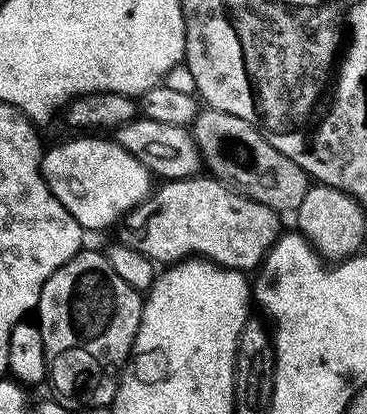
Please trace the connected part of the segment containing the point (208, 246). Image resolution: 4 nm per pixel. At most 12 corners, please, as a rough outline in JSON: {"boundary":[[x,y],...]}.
{"boundary":[[212,176],[156,186],[120,244],[155,263],[253,271],[277,210]]}

